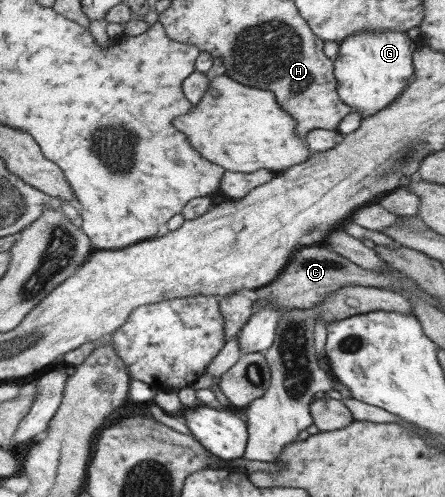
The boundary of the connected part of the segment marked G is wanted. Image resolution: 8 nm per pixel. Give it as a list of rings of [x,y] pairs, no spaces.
[[[355,31],[338,44],[335,58],[332,60],[332,73],[336,80],[336,91],[340,101],[343,101],[351,110],[357,111],[361,118],[369,117],[385,108],[407,86],[414,74],[412,66],[412,54],[418,50],[419,45],[410,40],[405,33],[397,31],[383,31],[373,34],[369,31]]]

